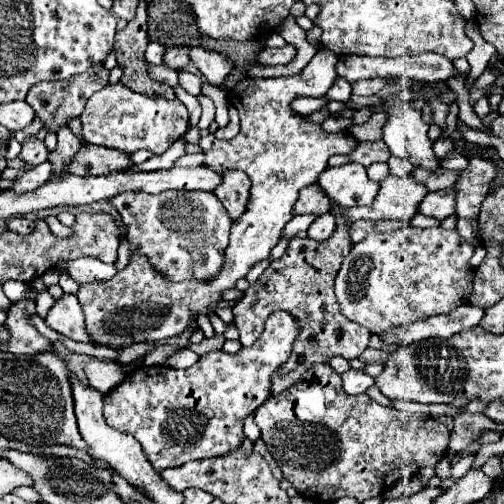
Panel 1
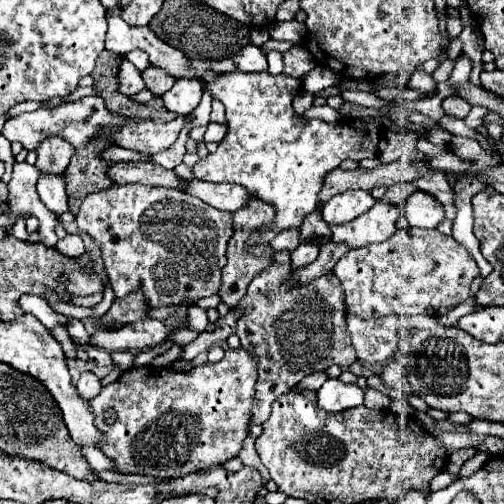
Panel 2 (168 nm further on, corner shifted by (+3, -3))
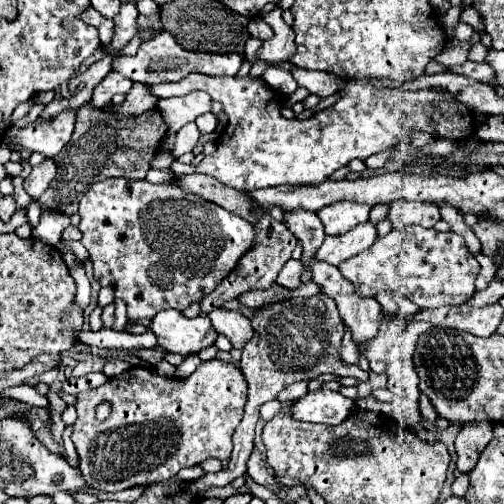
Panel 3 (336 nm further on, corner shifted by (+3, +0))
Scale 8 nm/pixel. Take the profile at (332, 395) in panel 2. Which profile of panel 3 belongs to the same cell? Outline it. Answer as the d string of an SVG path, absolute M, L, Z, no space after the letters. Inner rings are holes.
M308 391L306 397L294 403L294 419L338 425L356 409L356 399L344 397L340 391Z

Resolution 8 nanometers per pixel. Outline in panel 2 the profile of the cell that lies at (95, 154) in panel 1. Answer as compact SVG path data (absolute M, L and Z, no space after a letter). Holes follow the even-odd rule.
M116 162L112 166L112 176L118 184L138 182L144 186L158 186L158 188L174 188L184 190L186 180L176 176L174 170L166 170L152 162Z

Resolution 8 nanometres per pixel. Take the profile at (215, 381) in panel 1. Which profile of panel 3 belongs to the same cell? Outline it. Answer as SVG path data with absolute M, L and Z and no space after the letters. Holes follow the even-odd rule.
M222 359L202 361L200 367L186 379L162 377L150 367L134 365L122 375L108 379L106 385L76 395L78 419L74 423L72 441L80 455L80 469L92 489L122 491L134 485L168 481L180 469L194 467L208 457L228 461L232 453L232 433L242 419L244 405L246 381L234 363ZM100 401L112 403L112 415L104 423L98 423L94 417L94 409Z

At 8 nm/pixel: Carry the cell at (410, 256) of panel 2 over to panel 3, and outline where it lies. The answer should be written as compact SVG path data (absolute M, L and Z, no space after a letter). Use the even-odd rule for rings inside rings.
M406 225L404 229L392 229L388 235L378 237L370 249L346 259L338 265L344 279L348 279L360 297L376 297L378 293L398 293L416 303L420 309L434 309L442 305L462 305L476 291L474 279L480 273L478 261L468 251L462 237L456 233L440 233L436 229L424 229L422 225Z

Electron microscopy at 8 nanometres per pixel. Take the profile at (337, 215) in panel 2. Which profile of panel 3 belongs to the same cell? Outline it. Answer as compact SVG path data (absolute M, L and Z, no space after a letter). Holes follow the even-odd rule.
M340 201L340 203L328 205L326 209L320 209L316 215L324 223L324 231L328 235L342 235L354 229L358 223L368 221L370 205L356 203L356 201Z

